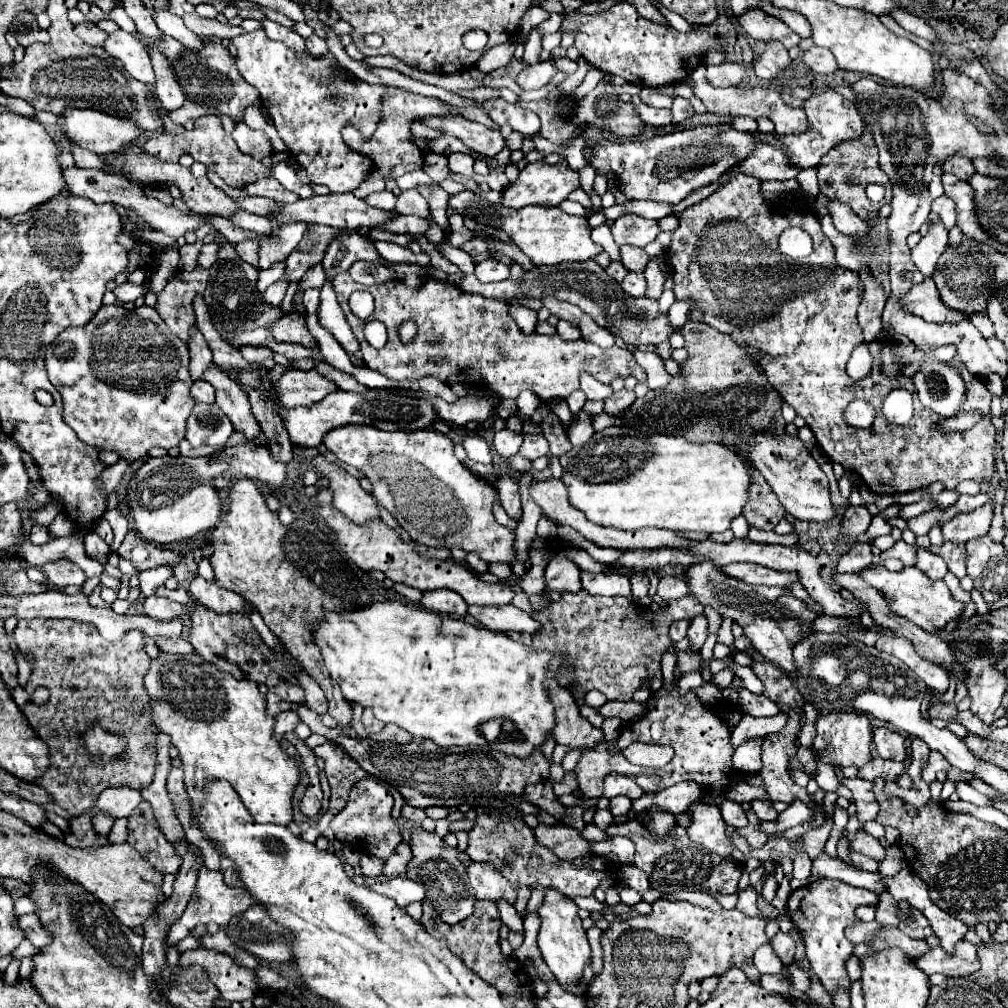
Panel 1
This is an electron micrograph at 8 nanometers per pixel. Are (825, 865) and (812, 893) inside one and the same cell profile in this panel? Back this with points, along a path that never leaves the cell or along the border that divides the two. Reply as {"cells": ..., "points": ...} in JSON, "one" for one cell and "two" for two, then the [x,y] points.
{"cells":"two","points":[[821,878],[842,880],[847,884],[872,890],[875,894],[879,895]]}

